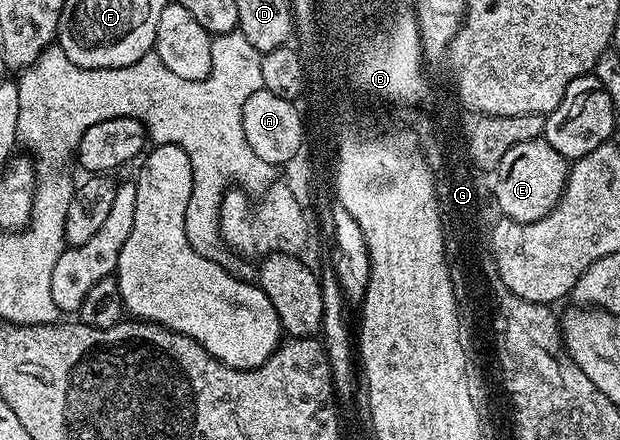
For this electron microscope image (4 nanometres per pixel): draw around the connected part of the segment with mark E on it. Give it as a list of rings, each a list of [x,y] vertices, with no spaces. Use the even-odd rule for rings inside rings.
[[[543,139],[515,143],[515,147],[499,159],[499,167],[491,181],[500,216],[524,225],[543,219],[561,202],[561,192],[565,190],[565,180],[569,178],[569,167],[570,162]]]

